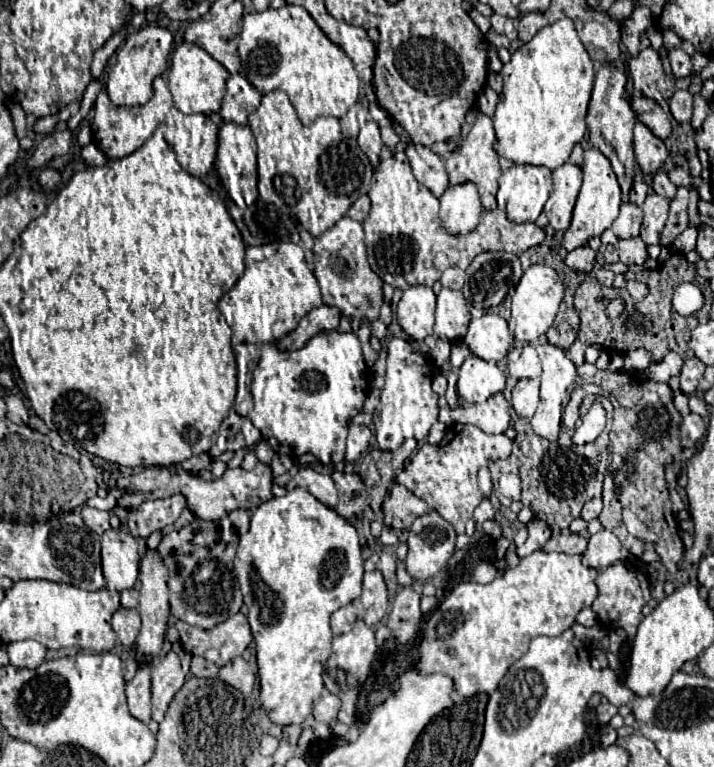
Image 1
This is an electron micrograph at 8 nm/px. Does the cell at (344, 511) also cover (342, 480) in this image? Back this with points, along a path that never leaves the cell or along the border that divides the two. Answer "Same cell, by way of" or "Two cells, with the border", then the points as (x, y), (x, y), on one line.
Same cell, by way of (348, 496)

